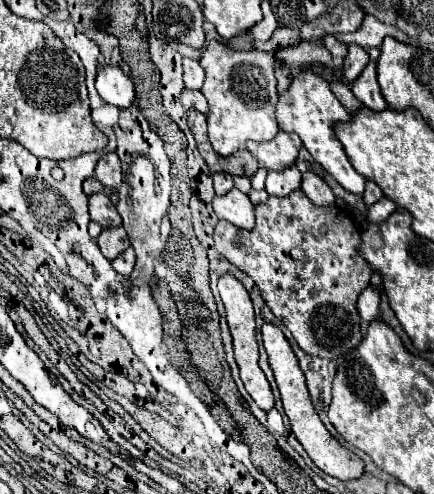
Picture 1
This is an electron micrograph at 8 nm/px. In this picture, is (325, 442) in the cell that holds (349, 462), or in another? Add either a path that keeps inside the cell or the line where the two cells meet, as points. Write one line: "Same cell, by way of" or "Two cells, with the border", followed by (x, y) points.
Same cell, by way of (336, 452)

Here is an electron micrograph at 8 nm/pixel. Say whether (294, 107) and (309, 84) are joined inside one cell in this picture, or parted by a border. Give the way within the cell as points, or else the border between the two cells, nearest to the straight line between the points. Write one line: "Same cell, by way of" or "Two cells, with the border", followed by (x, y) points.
Same cell, by way of (297, 93)

